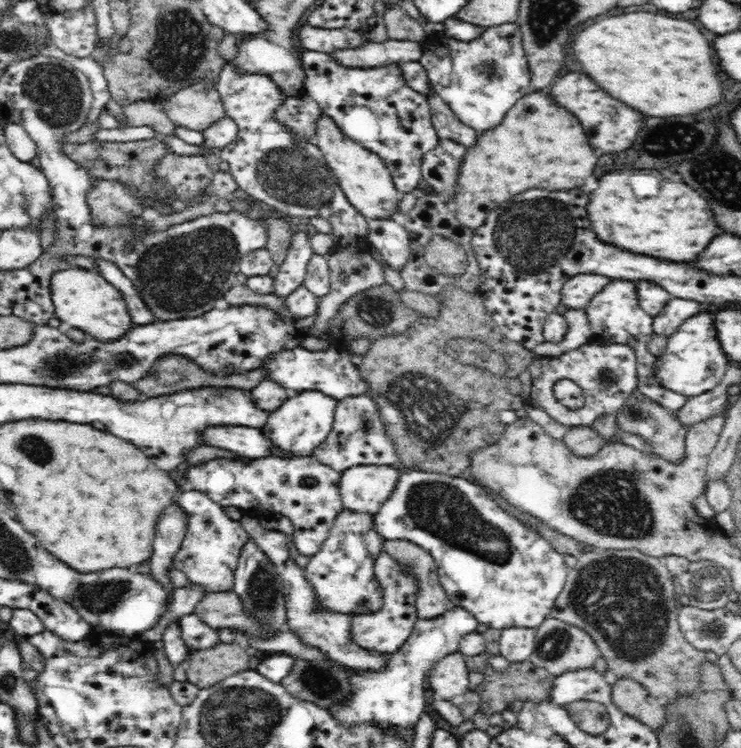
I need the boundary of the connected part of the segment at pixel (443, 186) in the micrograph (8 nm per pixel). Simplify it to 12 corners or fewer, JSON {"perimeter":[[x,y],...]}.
{"perimeter":[[439,138],[421,158],[421,176],[449,192],[467,146]]}

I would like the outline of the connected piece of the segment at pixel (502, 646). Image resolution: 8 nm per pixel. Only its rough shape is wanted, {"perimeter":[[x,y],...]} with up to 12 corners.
{"perimeter":[[504,629],[499,653],[512,663],[533,654],[534,629]]}

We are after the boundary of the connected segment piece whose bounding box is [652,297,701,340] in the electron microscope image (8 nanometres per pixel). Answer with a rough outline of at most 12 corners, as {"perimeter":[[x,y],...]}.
{"perimeter":[[672,297],[653,317],[653,335],[668,340],[700,303]]}

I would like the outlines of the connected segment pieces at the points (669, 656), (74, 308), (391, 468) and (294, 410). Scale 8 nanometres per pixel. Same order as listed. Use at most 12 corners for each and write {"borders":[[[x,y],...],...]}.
{"borders":[[[584,553],[548,618],[663,702],[705,651],[662,557]],[[94,270],[49,277],[54,316],[98,340],[133,322]],[[397,464],[341,473],[344,509],[374,517],[404,478]],[[290,395],[260,428],[278,456],[313,454],[336,399]]]}

